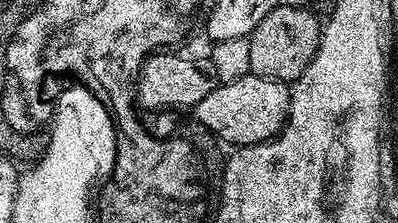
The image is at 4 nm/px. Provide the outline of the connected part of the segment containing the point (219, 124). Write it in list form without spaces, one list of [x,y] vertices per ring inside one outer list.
[[[245,75],[240,81],[219,83],[204,101],[192,109],[197,122],[205,130],[218,136],[223,144],[234,143],[235,148],[263,143],[274,138],[286,123],[286,110],[290,107],[290,87],[264,77]]]

